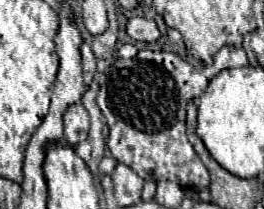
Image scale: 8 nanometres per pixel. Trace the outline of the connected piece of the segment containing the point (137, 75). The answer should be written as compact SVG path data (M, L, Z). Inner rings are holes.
M141 49L137 57L125 61L117 59L115 65L111 67L105 85L101 87L97 95L97 105L101 113L107 119L109 125L109 139L107 147L111 149L111 155L119 161L129 165L141 179L145 181L159 181L159 179L169 179L175 177L183 187L209 187L209 173L205 165L199 161L195 149L187 141L185 135L185 105L189 99L197 99L209 79L203 75L203 67L195 67L187 61L183 61L175 53L165 53L165 51L151 51L151 49Z

